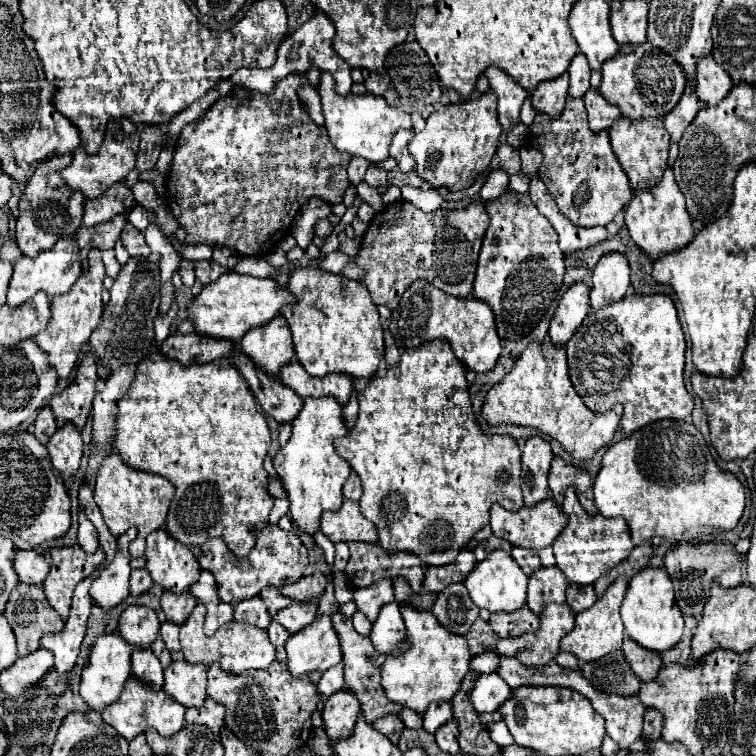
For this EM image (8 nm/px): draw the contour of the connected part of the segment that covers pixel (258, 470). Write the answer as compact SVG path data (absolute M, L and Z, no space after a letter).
M173 304L168 312L154 320L157 354L139 364L135 382L129 392L119 398L119 436L115 438L115 448L119 456L135 470L161 474L177 488L173 500L175 506L169 508L165 524L171 536L185 546L203 544L205 540L221 536L237 556L247 556L255 546L257 534L267 526L267 516L273 508L273 496L267 490L269 474L263 468L271 446L271 430L251 388L229 358L181 366L159 354L176 314L177 304Z

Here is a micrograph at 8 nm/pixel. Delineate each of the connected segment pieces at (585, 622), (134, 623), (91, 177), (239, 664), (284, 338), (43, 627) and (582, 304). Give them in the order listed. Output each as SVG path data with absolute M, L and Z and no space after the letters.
M619 576L591 608L579 612L575 616L575 628L567 636L563 636L563 640L559 644L561 652L571 652L579 660L591 662L591 660L597 660L597 658L621 648L621 642L625 640L625 628L623 628L623 622L619 616L619 606L623 602L625 590L627 590L627 578Z
M127 606L119 618L119 634L133 646L149 648L159 636L157 612L147 606Z
M119 118L107 122L105 138L97 154L87 154L83 146L73 150L73 162L61 170L63 180L85 194L85 198L97 198L103 194L103 188L115 184L115 180L123 180L135 168L135 156L139 148L139 130L129 118Z
M197 604L193 614L181 624L181 650L187 662L191 664L219 662L223 670L239 674L249 668L267 668L275 660L275 648L269 642L267 630L261 630L247 622L231 620L225 626L221 626L213 636L207 636L203 632L203 622L205 622L205 604Z
M275 316L271 322L251 328L241 338L241 350L257 366L269 374L279 374L279 368L295 354L291 348L291 330L283 316Z
M19 582L11 592L5 606L5 616L17 638L19 656L27 656L37 650L39 638L45 632L59 632L65 624L47 602L43 588L23 582Z
M575 282L563 294L553 314L549 326L551 340L555 340L555 344L565 344L581 326L587 314L589 314L589 286L585 282Z

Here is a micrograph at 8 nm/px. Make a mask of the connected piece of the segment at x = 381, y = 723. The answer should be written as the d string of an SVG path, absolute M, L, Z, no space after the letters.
M399 714L383 716L383 718L375 720L375 722L373 722L373 726L375 726L379 732L383 732L383 734L393 742L393 744L397 744L397 742L399 742L401 732L405 730L405 724L403 724L403 720L401 720L401 716L399 716Z

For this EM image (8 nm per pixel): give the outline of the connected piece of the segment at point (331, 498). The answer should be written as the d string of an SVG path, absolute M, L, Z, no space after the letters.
M335 398L303 400L301 412L291 424L293 424L291 438L273 458L273 466L285 482L285 490L289 494L291 518L299 524L301 530L313 534L319 530L321 512L323 510L335 512L343 504L341 488L343 488L347 476L351 474L351 466L335 454L333 442L335 442L335 438L347 436L349 428L343 418L343 406Z

